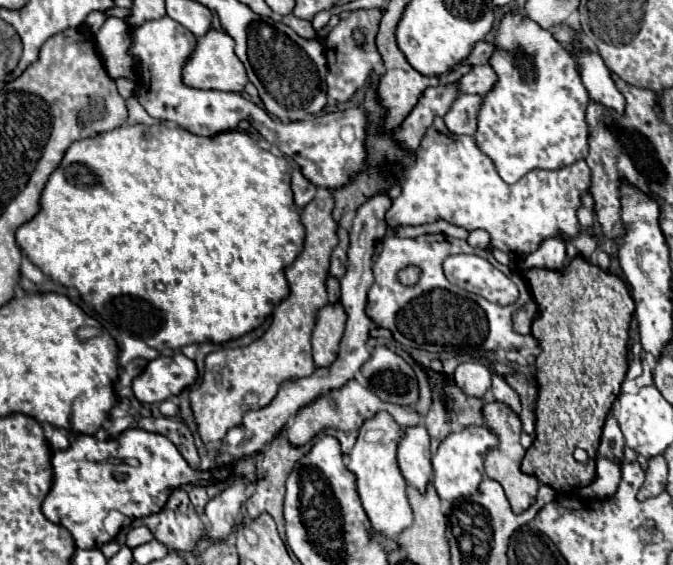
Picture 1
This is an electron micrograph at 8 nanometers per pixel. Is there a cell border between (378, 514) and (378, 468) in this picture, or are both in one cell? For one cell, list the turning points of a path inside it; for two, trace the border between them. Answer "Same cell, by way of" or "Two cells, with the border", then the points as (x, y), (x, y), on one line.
Same cell, by way of (385, 491)

